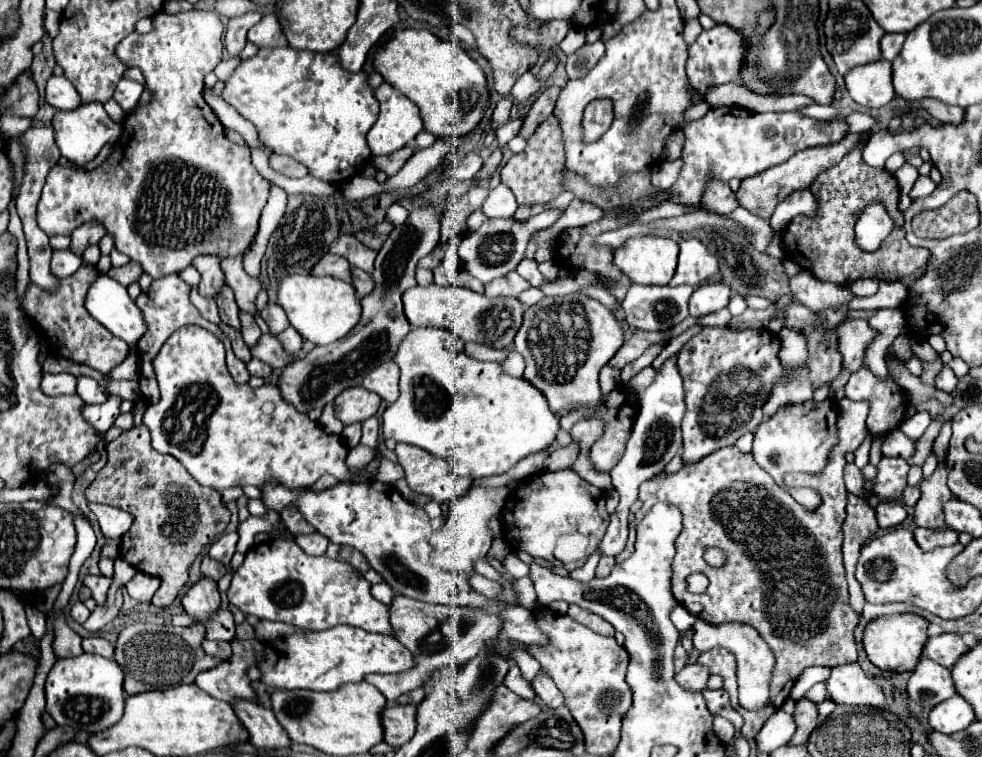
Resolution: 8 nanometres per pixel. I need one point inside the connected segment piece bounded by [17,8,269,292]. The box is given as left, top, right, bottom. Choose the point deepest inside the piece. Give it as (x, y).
(180, 189)

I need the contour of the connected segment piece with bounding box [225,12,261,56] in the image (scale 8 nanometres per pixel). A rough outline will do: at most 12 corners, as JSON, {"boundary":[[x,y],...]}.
{"boundary":[[249,12],[229,20],[225,46],[237,56],[247,42],[247,30],[261,20],[261,14]]}

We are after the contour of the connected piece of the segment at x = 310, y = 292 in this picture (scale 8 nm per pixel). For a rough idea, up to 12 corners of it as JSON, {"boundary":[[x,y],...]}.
{"boundary":[[285,276],[277,304],[315,346],[343,338],[361,316],[353,286]]}

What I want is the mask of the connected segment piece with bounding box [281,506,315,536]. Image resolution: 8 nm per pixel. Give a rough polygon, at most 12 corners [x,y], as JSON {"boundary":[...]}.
{"boundary":[[291,506],[281,512],[281,520],[293,536],[313,534],[315,528]]}

